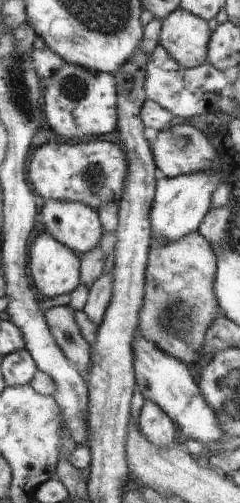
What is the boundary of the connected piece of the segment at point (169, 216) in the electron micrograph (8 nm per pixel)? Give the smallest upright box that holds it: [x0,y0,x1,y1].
[149,170,221,244]

